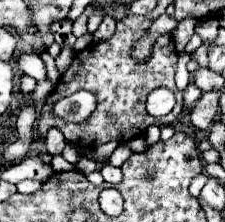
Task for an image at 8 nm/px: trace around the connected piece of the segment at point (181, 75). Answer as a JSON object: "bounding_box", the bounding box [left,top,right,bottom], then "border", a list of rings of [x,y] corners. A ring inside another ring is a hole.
{"bounding_box":[175,52,191,90],"border":[[[187,52],[179,54],[177,66],[175,66],[175,82],[179,90],[185,90],[185,86],[189,84],[189,72],[187,72],[187,62],[191,60],[191,56]]]}

